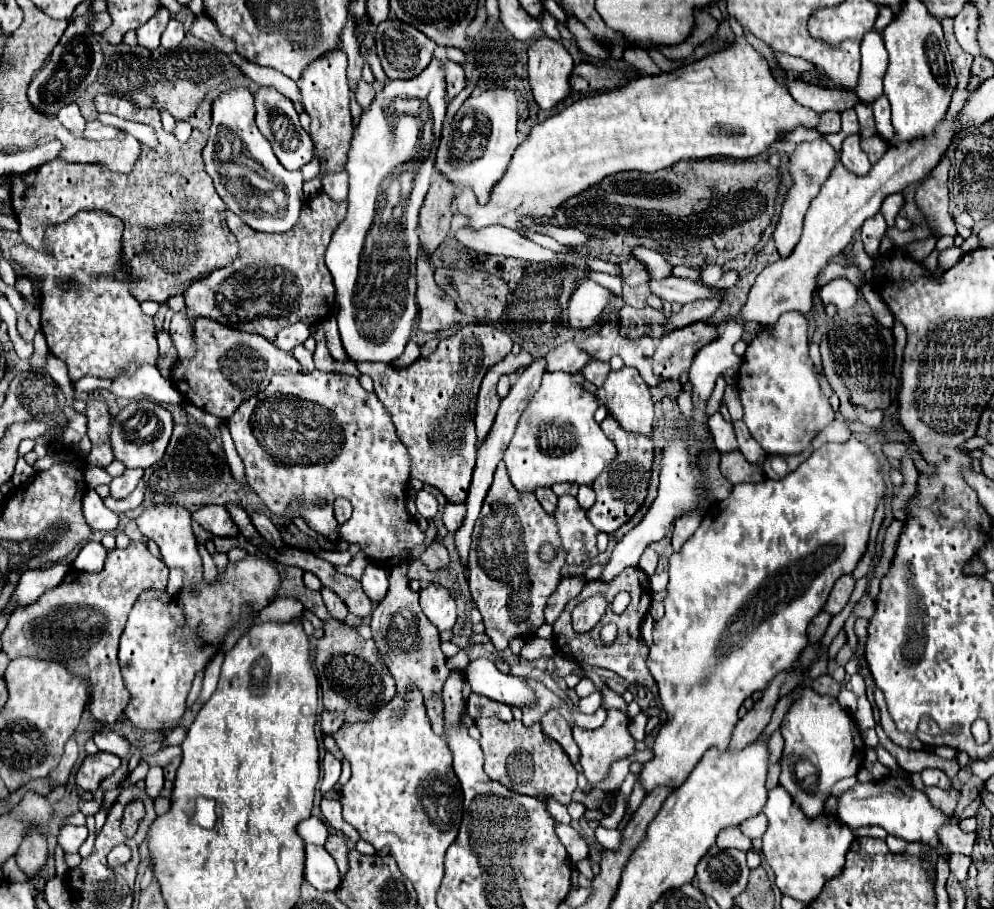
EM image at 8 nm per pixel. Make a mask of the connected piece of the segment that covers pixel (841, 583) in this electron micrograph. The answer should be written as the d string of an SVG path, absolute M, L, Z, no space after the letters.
M841 576L841 578L835 582L835 588L831 590L831 596L829 596L827 604L823 606L823 610L827 610L831 616L839 614L839 612L845 608L847 600L849 600L849 596L851 596L851 592L853 592L853 588L855 588L853 578L851 578L851 576Z

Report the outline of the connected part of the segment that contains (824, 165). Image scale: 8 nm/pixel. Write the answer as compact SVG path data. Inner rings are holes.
M823 140L801 142L801 144L797 144L797 150L791 154L791 168L789 170L791 170L795 184L789 190L789 196L787 196L783 210L781 210L781 220L773 232L773 240L775 240L775 246L777 246L781 258L787 258L793 252L795 244L799 242L801 230L803 230L803 216L805 216L811 200L819 194L821 184L829 178L837 160L839 160L839 152L835 152L833 146L829 142L823 142Z

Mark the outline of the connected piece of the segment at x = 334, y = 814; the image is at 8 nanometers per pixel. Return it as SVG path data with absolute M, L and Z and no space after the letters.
M323 800L323 802L321 802L321 812L323 812L325 820L329 822L329 826L333 826L337 832L345 834L345 836L347 836L349 840L353 840L353 842L359 840L359 834L355 832L355 828L347 826L345 820L341 818L341 804L339 804L339 802L335 802L335 800Z

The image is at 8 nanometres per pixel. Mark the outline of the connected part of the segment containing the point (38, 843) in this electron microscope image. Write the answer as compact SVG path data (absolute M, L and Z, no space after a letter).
M27 828L27 838L23 838L23 844L19 844L15 860L27 876L33 876L47 860L45 836L39 836L39 832L31 832L31 828Z

